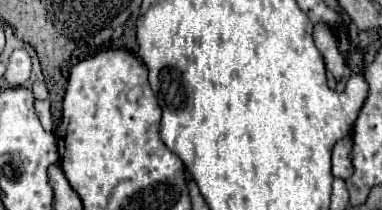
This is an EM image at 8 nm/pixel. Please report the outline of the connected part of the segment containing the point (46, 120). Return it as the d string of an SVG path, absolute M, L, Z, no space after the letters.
M34 100L34 110L36 116L42 122L42 128L52 132L52 116L50 116L50 100Z

